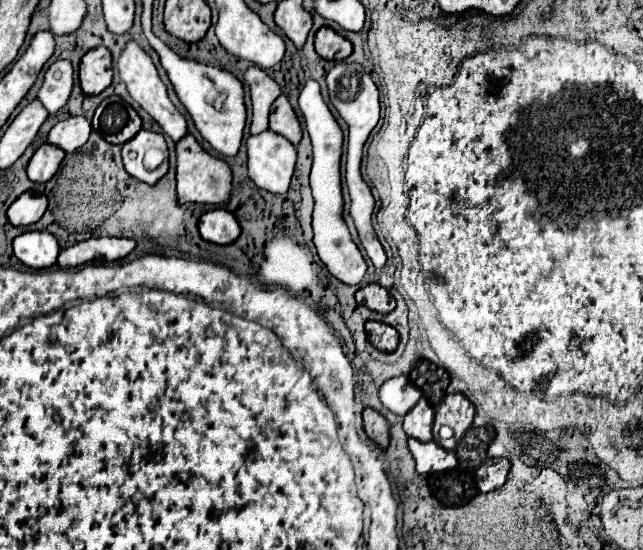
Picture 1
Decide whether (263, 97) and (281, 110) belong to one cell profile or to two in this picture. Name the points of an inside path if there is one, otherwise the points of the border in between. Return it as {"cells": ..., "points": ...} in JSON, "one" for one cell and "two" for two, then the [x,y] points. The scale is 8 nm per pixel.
{"cells":"two","points":[[269,129],[268,119],[270,116],[271,106],[273,105],[273,102],[282,93]]}

